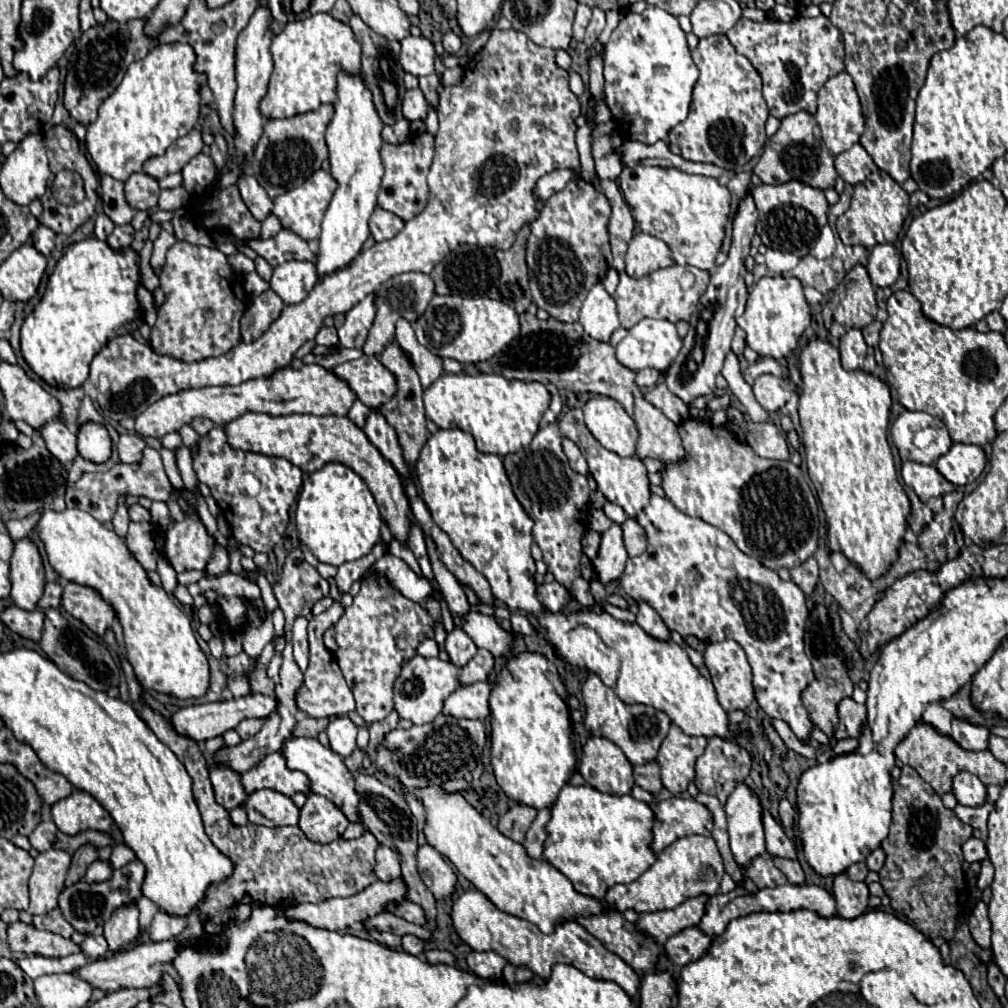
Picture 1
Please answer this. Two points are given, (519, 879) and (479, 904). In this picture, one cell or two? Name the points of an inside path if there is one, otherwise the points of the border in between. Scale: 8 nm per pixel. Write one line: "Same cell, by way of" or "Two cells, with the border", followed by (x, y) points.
Two cells, with the border (475, 889), (484, 893), (495, 904), (497, 909), (521, 919), (525, 918), (527, 921), (534, 923), (544, 934), (552, 933), (559, 921), (575, 920)

